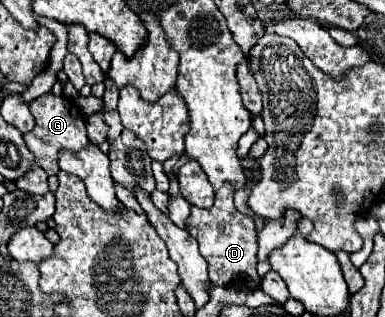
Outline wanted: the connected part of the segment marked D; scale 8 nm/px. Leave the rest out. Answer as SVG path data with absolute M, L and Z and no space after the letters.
M219 190L215 194L215 204L211 210L191 208L191 222L189 228L191 236L199 242L199 252L209 264L209 278L215 286L229 286L235 274L247 274L253 280L261 280L257 276L257 236L255 236L255 222L251 216L237 212L233 206L233 190Z

